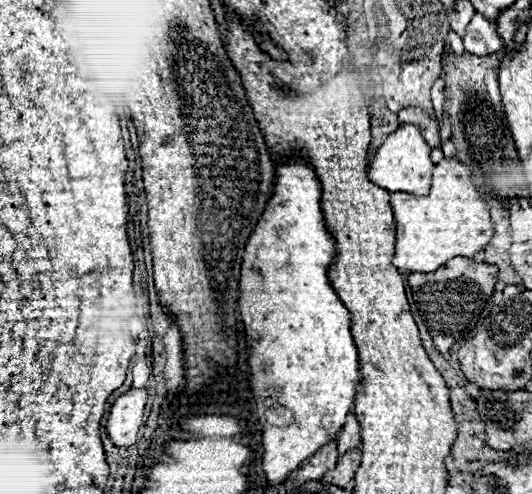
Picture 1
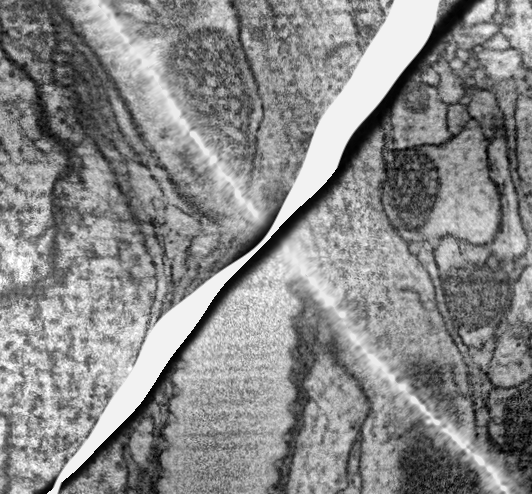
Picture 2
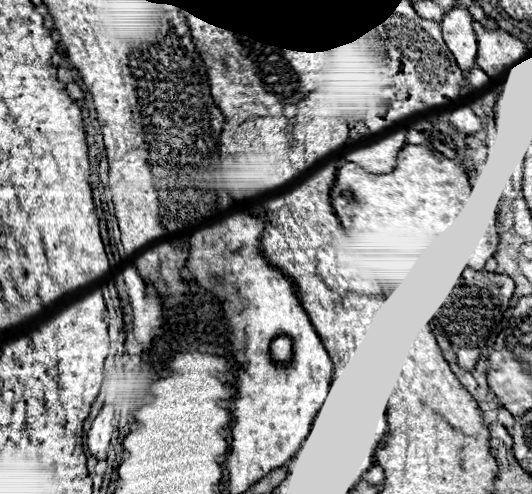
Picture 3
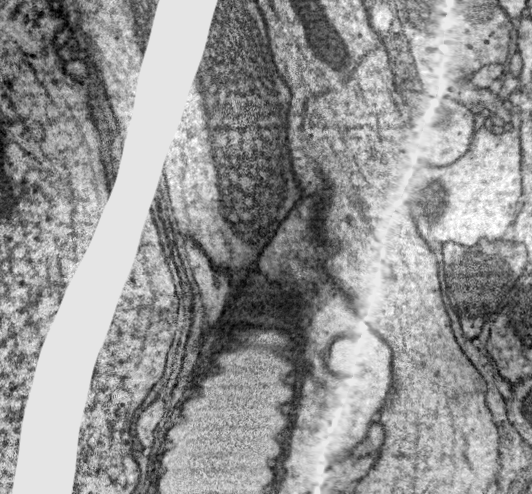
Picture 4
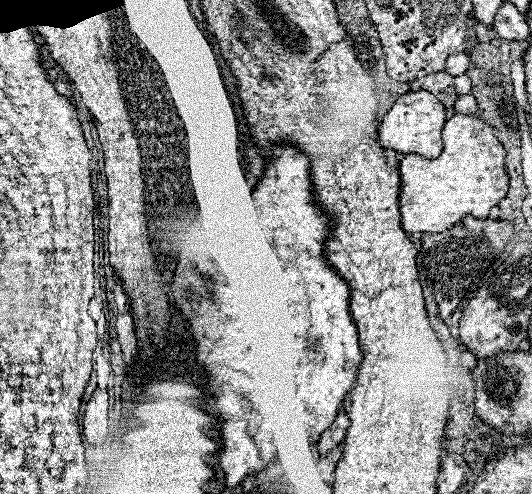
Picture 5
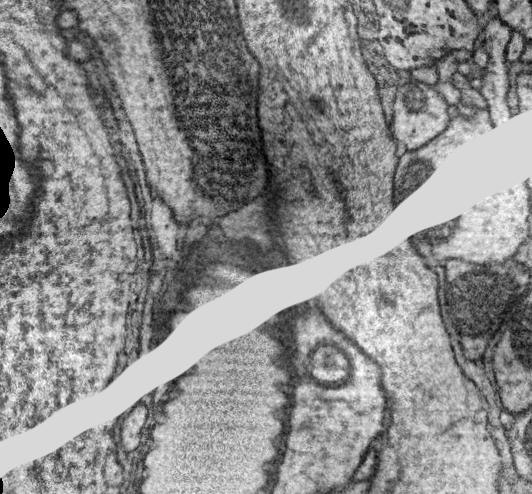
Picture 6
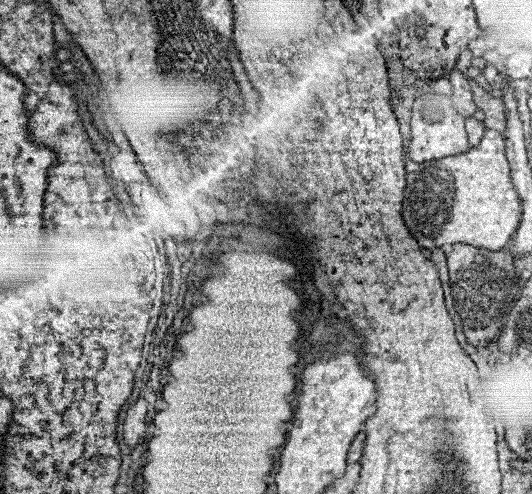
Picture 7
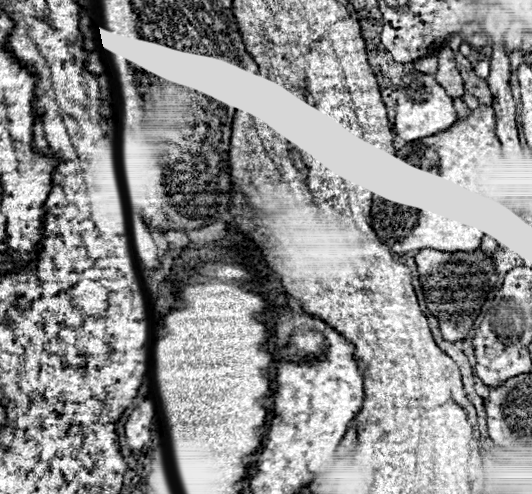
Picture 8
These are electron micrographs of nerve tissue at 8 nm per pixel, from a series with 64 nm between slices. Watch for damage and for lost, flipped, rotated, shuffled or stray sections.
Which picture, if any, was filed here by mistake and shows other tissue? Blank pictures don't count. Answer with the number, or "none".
none

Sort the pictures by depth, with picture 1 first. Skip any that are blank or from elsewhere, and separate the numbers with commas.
1, 5, 3, 4, 6, 8, 7, 2

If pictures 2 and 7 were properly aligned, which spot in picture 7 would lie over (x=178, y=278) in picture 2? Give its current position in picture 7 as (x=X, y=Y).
(x=172, y=255)

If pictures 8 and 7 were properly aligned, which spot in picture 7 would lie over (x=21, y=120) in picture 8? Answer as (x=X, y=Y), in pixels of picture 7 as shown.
(x=10, y=123)

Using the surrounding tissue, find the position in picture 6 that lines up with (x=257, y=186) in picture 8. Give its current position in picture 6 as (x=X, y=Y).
(x=284, y=172)

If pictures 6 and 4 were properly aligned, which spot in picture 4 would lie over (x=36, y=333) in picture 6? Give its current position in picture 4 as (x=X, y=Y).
(x=24, y=356)

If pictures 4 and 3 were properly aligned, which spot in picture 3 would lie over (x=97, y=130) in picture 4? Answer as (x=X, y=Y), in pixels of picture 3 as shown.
(x=80, y=149)

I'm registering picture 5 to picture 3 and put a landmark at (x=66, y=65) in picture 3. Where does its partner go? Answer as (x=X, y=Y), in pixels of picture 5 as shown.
(x=45, y=65)

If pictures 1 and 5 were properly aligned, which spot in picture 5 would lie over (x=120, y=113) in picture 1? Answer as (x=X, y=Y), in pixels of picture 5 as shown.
(x=83, y=115)

